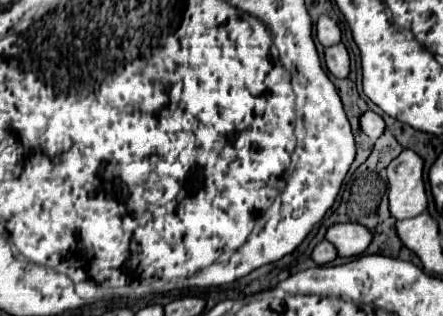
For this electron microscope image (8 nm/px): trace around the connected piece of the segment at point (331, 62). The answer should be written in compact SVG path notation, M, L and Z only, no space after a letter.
M337 43L325 49L325 65L329 69L329 73L333 73L339 79L345 79L349 75L349 55L347 49Z

